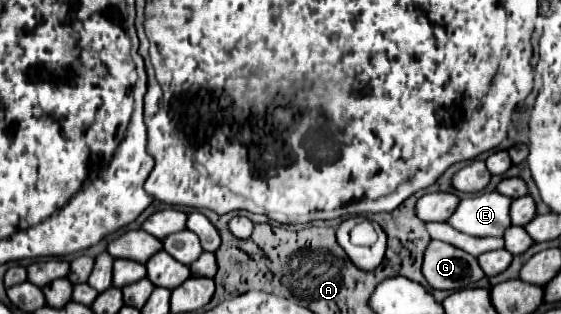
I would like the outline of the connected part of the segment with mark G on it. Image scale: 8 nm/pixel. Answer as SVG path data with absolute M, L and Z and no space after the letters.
M429 241L421 271L433 289L445 291L465 289L485 275L473 255L443 241Z

